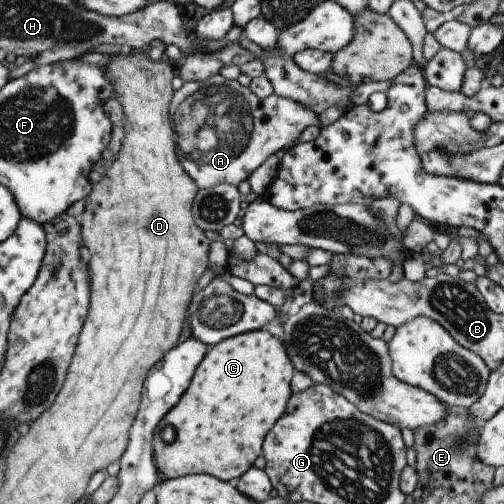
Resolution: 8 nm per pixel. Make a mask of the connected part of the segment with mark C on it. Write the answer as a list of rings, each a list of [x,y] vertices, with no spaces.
[[[265,330],[215,343],[203,355],[177,404],[154,428],[152,455],[160,478],[211,475],[233,482],[241,476],[262,454],[264,436],[284,413],[294,371],[281,341]]]

